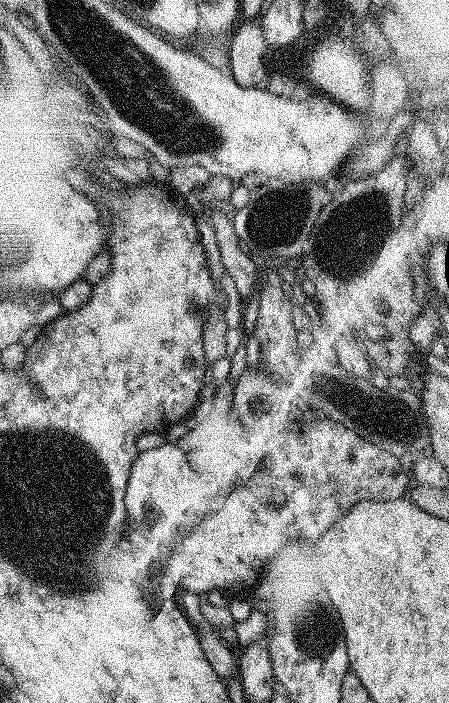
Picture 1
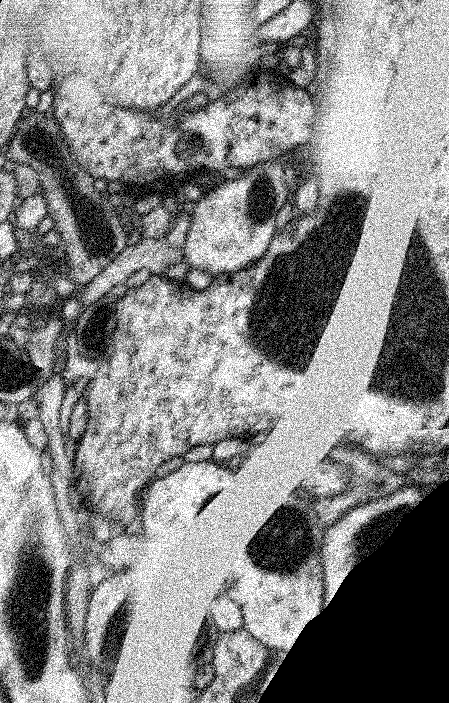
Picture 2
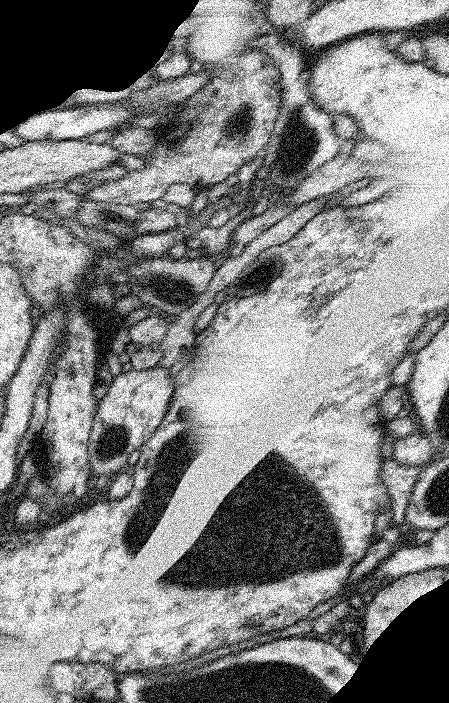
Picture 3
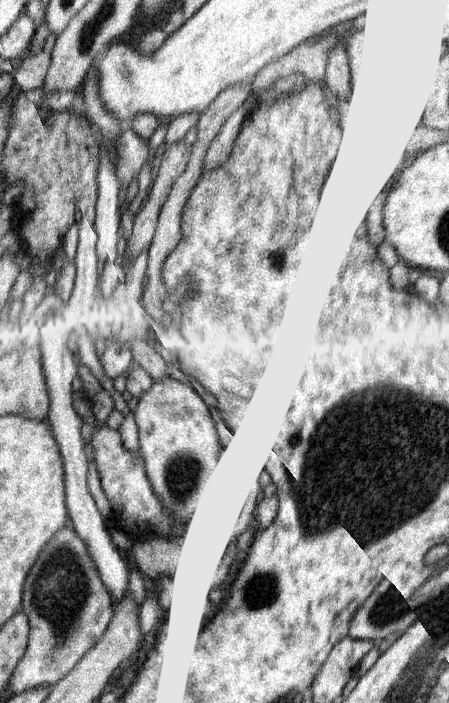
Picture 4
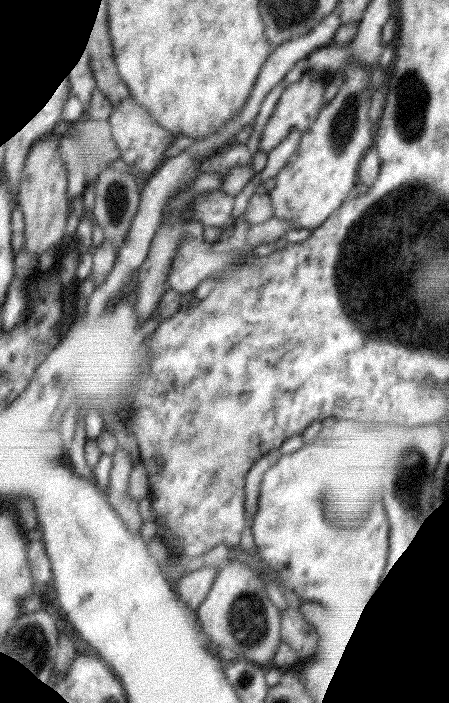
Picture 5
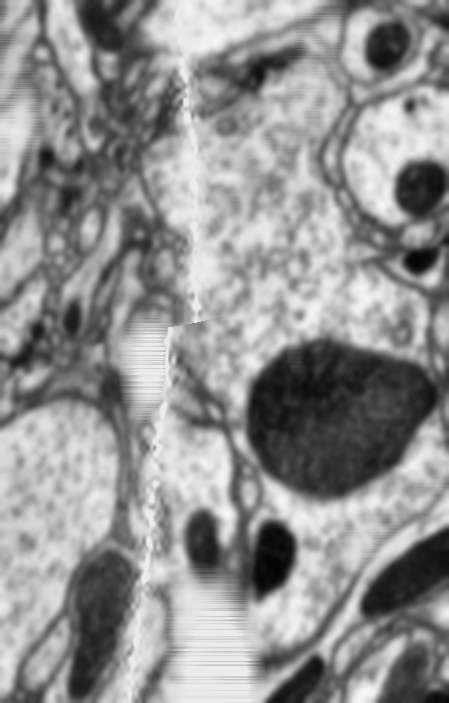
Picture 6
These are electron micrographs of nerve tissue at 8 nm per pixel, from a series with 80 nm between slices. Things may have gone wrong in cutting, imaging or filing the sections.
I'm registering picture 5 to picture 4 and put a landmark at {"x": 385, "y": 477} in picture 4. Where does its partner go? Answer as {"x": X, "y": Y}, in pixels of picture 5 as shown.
{"x": 428, "y": 264}

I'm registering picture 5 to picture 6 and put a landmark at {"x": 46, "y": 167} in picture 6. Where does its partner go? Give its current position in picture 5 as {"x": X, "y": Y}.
{"x": 29, "y": 317}

